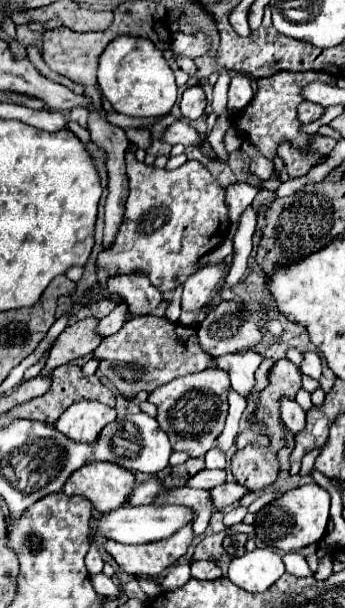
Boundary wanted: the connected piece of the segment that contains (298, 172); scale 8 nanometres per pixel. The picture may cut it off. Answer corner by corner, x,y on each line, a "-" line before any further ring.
280,146
280,154
278,154
282,160
284,160
284,166
290,174
290,178
296,178
296,176
302,176
306,174
314,164
322,162
322,158
304,158
304,154
300,154
294,146

